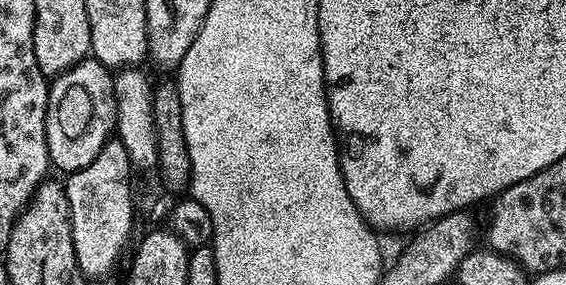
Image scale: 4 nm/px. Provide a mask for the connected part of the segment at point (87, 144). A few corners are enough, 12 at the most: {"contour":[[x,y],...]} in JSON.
{"contour":[[88,57],[47,88],[57,172],[85,169],[115,131],[115,77]]}

